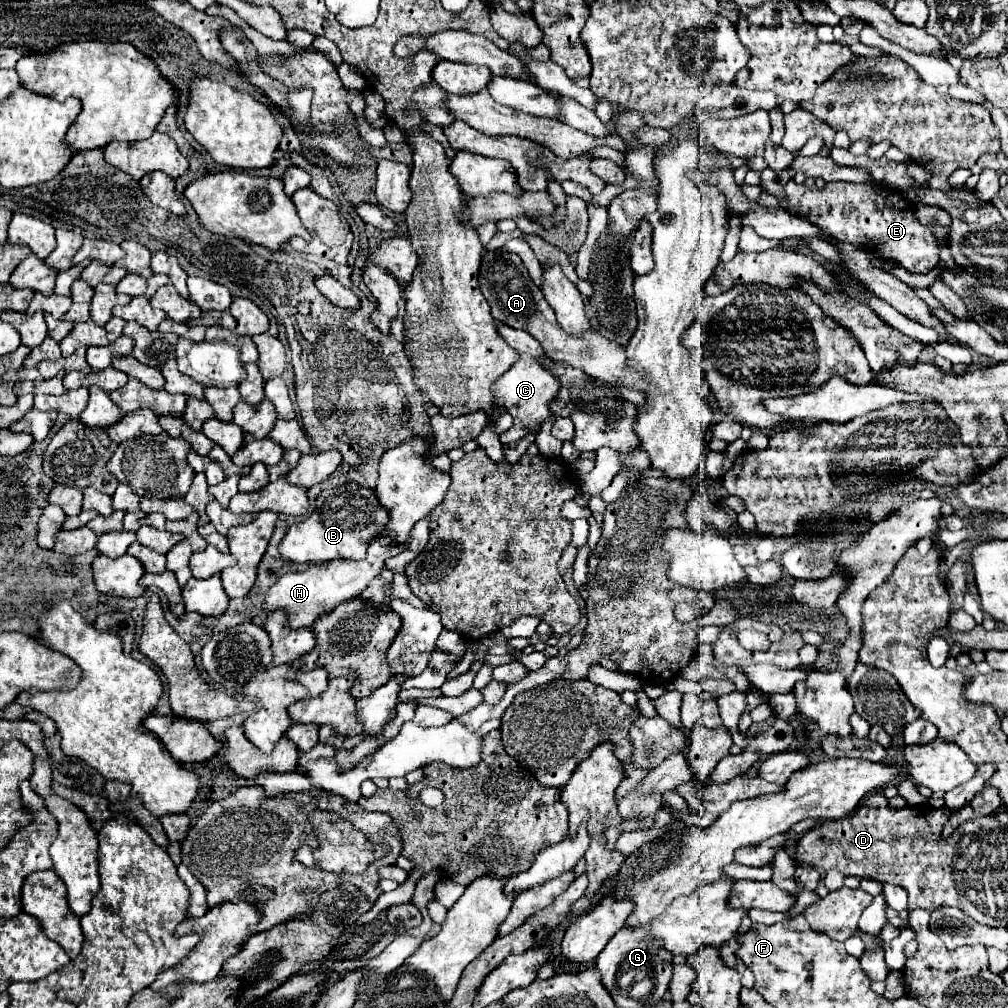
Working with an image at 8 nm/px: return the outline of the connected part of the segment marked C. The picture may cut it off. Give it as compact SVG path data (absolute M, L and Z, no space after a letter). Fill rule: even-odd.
M497 324L497 332L501 334L501 338L517 350L519 360L517 364L513 364L503 376L497 378L497 382L491 386L493 392L493 400L495 404L501 404L511 416L513 416L513 426L501 434L501 444L509 444L513 446L515 442L519 442L519 438L523 438L529 430L537 428L543 420L547 420L551 416L549 404L555 398L555 394L559 392L559 380L555 376L551 376L549 370L545 370L537 358L543 356L543 348L541 344L525 330L513 330L507 324Z

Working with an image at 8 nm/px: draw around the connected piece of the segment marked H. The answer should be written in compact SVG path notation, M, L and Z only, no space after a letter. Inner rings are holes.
M389 536L375 538L369 548L367 556L363 560L331 560L319 566L311 566L305 572L289 572L277 580L277 584L269 590L265 598L265 606L261 612L255 614L255 620L259 622L261 618L267 618L273 610L283 608L287 612L291 628L303 628L303 626L313 626L313 622L323 614L329 612L333 606L337 606L343 600L361 596L361 592L369 586L369 582L383 570L385 560L391 556L397 556L401 552L401 544L393 544Z

